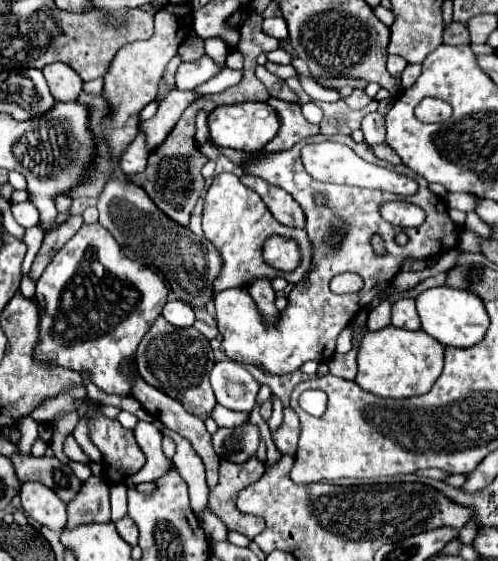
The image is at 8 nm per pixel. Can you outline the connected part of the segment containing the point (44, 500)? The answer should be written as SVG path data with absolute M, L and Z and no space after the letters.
M25 482L21 486L21 506L23 510L37 520L39 524L51 530L63 530L67 524L67 504L57 498L53 490L49 490L41 482Z

